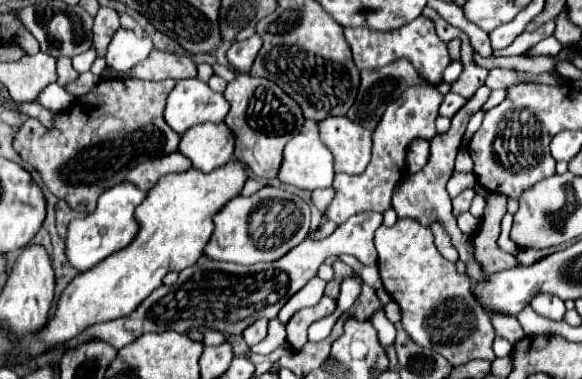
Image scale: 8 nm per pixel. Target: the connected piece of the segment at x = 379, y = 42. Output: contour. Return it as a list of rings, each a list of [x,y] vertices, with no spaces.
[[[420,16],[420,18],[412,20],[410,24],[398,28],[398,30],[390,30],[390,32],[376,32],[376,30],[368,30],[368,28],[344,28],[344,36],[352,48],[354,62],[360,70],[382,68],[386,64],[392,64],[398,58],[408,58],[416,70],[422,70],[424,76],[432,84],[438,86],[442,82],[444,68],[450,64],[446,44],[436,36],[434,22],[426,16]]]

